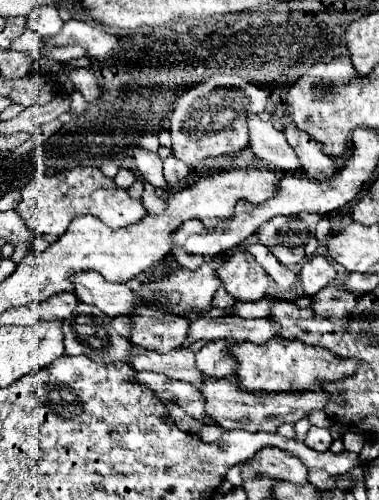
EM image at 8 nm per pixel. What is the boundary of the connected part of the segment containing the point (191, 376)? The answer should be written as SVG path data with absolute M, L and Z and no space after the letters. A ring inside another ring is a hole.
M137 346L135 360L131 360L135 370L149 370L149 372L161 372L173 380L185 380L193 384L195 388L201 388L203 378L207 378L197 366L195 366L195 354L189 348L177 346L165 354L143 350Z

